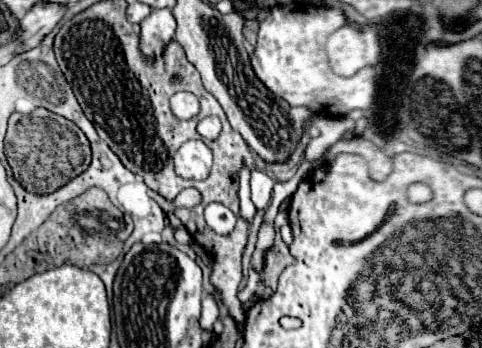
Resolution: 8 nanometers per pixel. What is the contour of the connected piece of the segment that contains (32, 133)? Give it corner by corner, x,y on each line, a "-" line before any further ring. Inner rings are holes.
38,109
34,115
14,113
10,117
4,143
8,161
14,169
14,177
24,187
28,187
28,191
40,195
52,193
58,187
66,185
72,177
84,173
92,157
90,143
84,133
72,121
46,109

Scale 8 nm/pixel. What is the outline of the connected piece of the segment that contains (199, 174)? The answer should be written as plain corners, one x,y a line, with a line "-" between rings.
186,141
174,155
174,171
182,179
202,181
210,175
212,153
202,141

